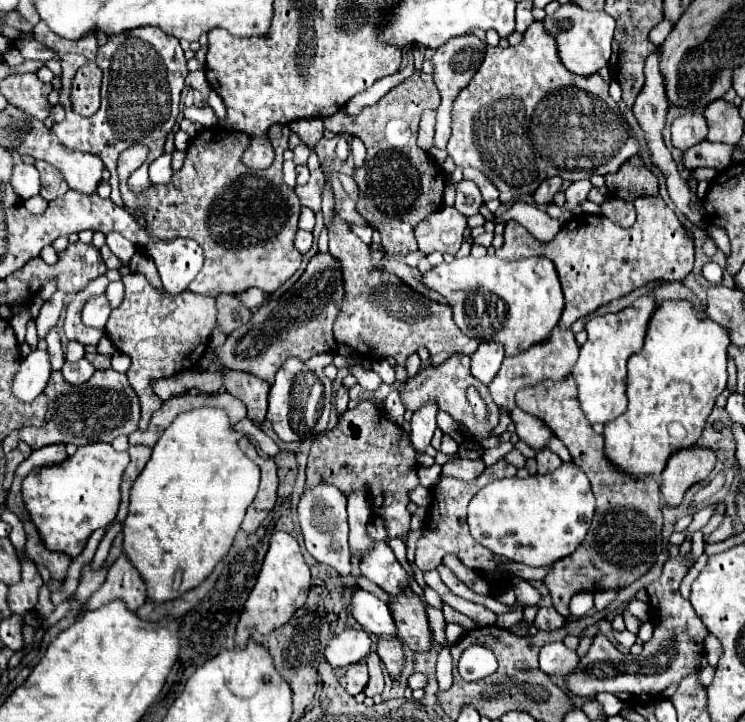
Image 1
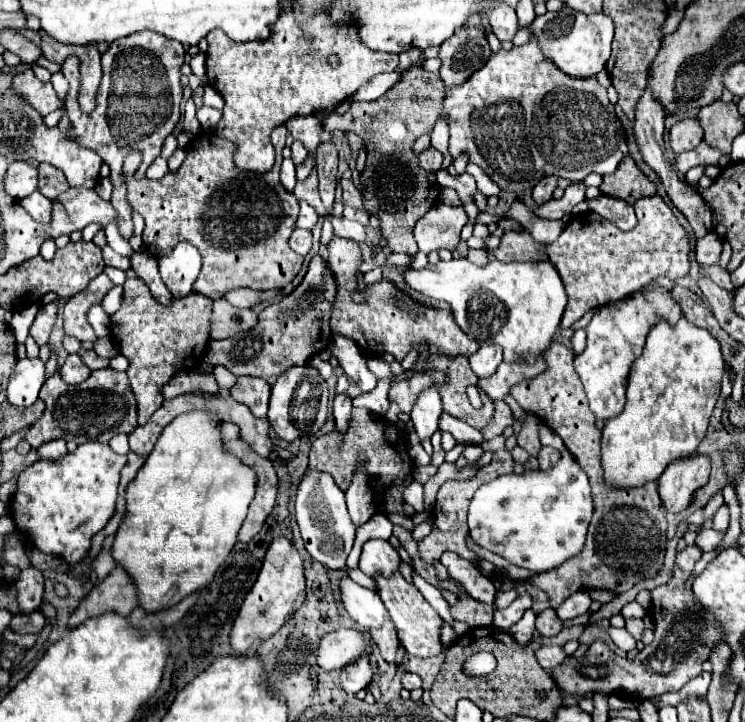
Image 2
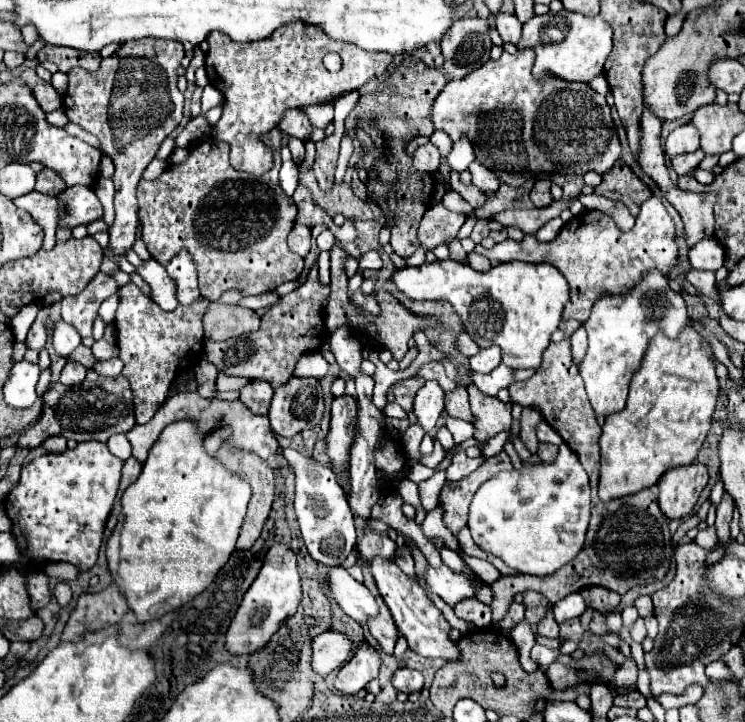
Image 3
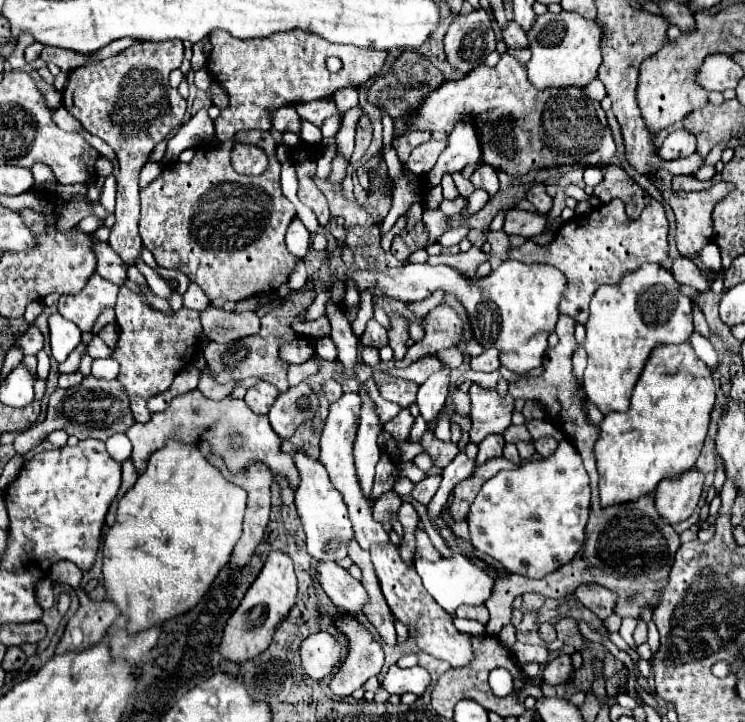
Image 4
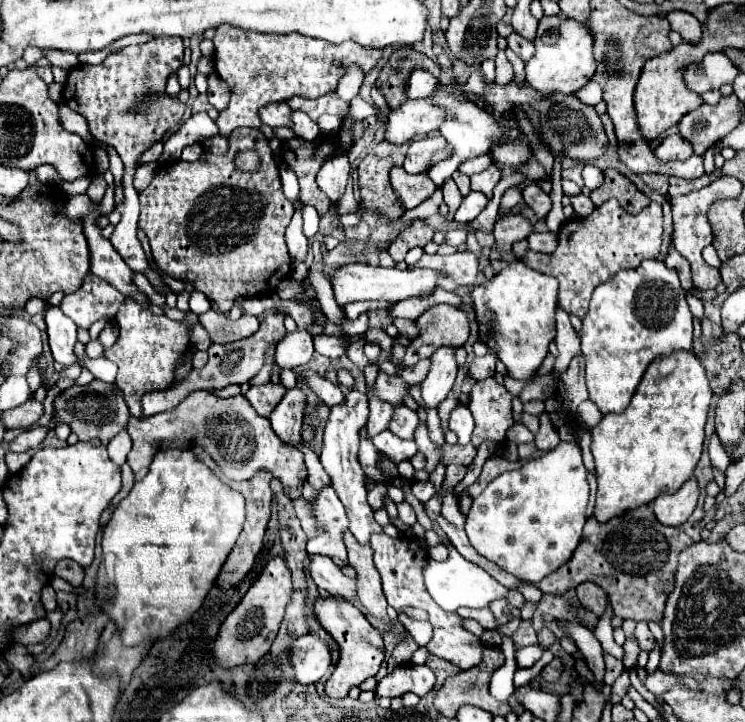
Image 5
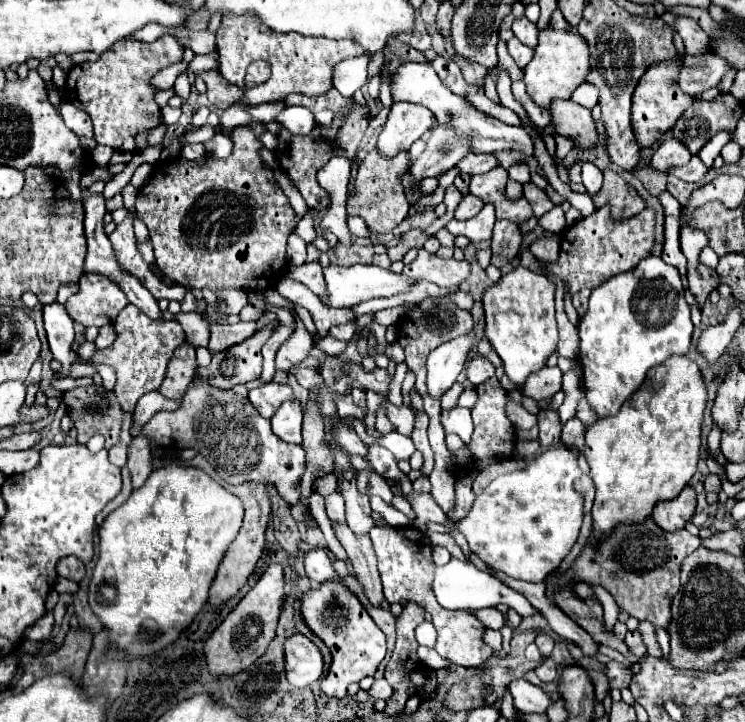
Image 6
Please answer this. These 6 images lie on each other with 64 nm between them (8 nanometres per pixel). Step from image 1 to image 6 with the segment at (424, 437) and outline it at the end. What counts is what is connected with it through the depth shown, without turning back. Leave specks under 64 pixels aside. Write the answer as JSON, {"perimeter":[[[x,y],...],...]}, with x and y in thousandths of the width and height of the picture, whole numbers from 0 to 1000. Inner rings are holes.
{"perimeter":[[[636,457],[588,479],[574,493],[574,540],[580,548],[593,548],[623,512],[628,490],[636,476]]]}

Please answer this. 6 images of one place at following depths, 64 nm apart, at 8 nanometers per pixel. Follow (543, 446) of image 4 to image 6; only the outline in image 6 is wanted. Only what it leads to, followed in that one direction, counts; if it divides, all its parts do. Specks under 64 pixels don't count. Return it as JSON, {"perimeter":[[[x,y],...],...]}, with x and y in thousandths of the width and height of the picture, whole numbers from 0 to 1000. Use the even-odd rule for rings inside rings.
{"perimeter":[[[725,568],[722,571],[722,593],[725,593],[725,612],[728,618],[738,618],[752,609],[754,584],[746,568]]]}

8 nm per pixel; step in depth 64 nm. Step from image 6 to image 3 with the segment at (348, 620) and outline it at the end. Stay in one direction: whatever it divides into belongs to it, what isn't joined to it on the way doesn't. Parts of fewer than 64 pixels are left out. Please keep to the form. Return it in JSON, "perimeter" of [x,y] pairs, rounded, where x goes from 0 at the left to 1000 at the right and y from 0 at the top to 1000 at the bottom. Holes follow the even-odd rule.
{"perimeter":[[[483,889],[472,914],[467,914],[456,925],[456,931],[448,942],[448,953],[459,961],[478,961],[499,939],[507,936],[510,920],[513,920],[510,906],[494,889]]]}

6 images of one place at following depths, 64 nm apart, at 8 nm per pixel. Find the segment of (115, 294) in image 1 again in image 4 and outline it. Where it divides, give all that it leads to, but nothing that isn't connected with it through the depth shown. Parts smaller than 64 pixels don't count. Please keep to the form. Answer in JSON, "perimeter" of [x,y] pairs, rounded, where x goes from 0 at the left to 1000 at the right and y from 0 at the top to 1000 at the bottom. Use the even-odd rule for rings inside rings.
{"perimeter":[[[142,427],[134,438],[132,438],[132,443],[129,443],[129,449],[126,449],[126,454],[123,454],[123,463],[132,463],[142,449],[148,449],[148,446],[153,446],[153,429],[150,427]]]}

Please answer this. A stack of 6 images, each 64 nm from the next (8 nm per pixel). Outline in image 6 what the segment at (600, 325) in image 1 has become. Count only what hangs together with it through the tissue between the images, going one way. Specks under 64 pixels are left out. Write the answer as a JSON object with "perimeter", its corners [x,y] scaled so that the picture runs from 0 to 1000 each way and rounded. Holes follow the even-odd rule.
{"perimeter":[[[870,355],[838,380],[805,393],[792,410],[792,427],[776,446],[784,543],[800,576],[824,576],[859,537],[867,515],[899,493],[921,490],[929,468],[926,427],[918,416],[913,380],[883,355]]]}

